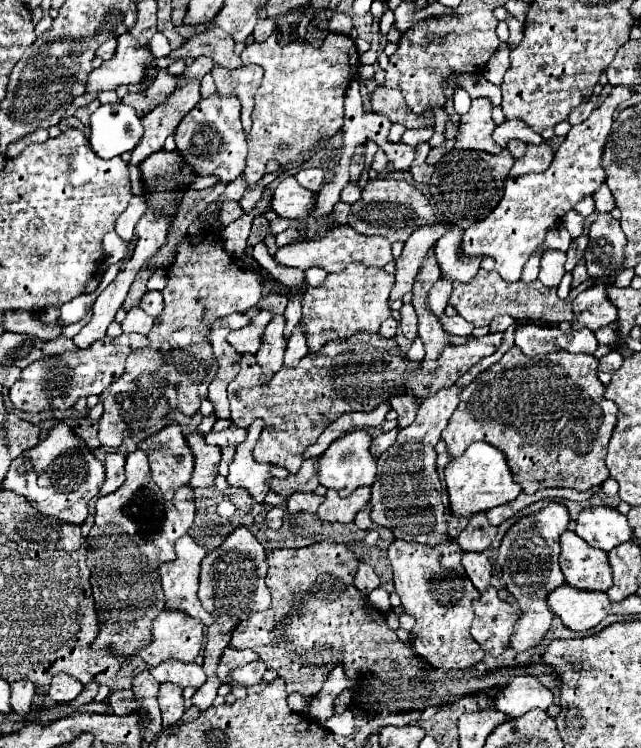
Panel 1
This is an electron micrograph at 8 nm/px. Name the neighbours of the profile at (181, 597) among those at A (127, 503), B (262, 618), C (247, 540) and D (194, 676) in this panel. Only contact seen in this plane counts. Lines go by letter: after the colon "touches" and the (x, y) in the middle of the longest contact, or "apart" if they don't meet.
A: touches (164, 562)
B: apart
C: touches (199, 597)
D: apart

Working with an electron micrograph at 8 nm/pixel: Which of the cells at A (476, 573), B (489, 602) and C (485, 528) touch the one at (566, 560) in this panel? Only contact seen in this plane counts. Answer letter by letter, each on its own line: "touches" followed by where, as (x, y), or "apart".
A: apart
B: apart
C: apart

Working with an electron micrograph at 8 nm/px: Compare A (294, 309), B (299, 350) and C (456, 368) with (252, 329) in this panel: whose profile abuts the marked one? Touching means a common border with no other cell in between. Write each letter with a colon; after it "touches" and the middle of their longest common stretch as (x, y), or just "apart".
A: apart
B: apart
C: touches (249, 353)

